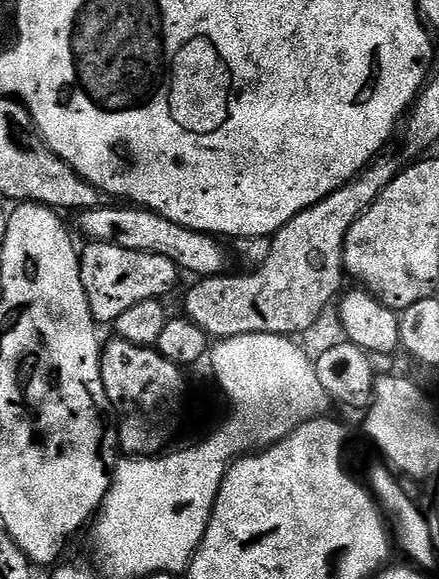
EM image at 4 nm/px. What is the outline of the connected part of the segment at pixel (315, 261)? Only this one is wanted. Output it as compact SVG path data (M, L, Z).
M387 155L376 156L355 179L348 180L345 186L333 190L333 194L329 194L312 208L301 210L293 219L285 222L285 226L281 226L281 230L270 237L271 249L267 257L256 267L259 268L256 272L247 272L244 276L204 276L195 282L187 292L186 317L201 326L208 337L219 340L249 333L298 336L297 334L309 331L318 322L323 311L330 306L331 299L333 304L336 297L344 291L343 247L353 222L357 222L357 218L361 218L365 210L369 210L369 206L385 190L385 186L389 186L389 182L393 182L393 178L399 176L401 163L399 164L397 157Z

